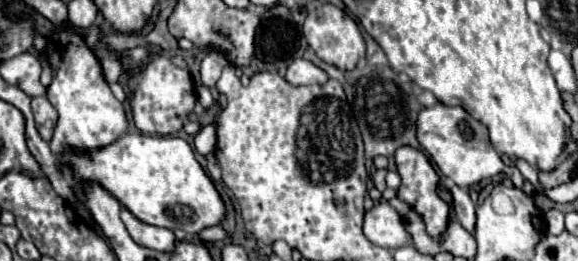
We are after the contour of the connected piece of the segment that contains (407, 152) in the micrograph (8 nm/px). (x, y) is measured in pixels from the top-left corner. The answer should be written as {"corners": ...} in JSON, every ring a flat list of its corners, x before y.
{"corners":[[401,146,395,152,395,162,397,162,397,172,401,176,401,186,397,188,397,196,407,202,425,222,425,230,433,240,443,240,445,230,447,230,447,216,449,216,449,206,437,196,437,182,439,176,433,170,431,162,427,160,427,156,421,150,415,150,411,146]]}

